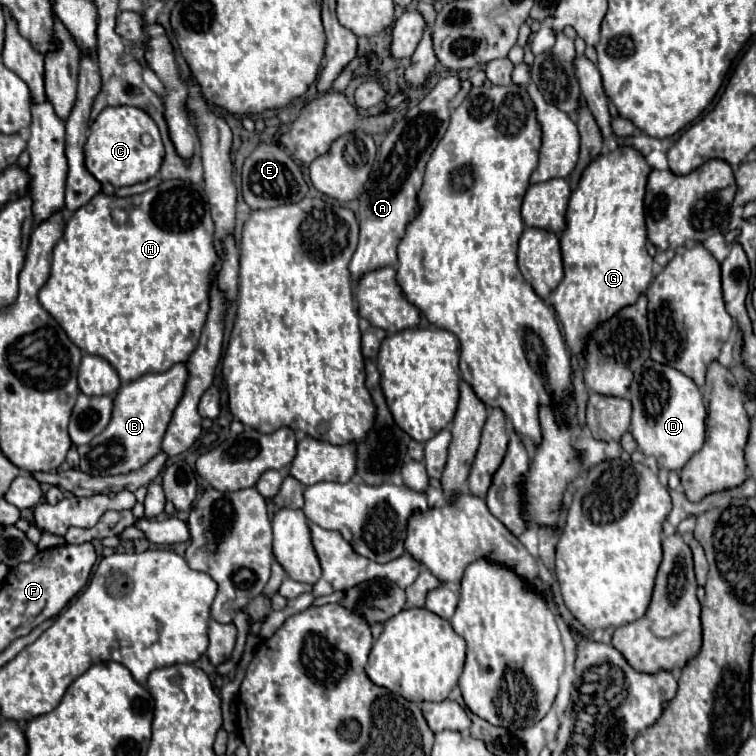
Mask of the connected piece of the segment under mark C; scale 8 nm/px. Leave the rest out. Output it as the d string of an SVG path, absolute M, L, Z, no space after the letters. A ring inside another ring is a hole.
M134 106L104 108L90 126L90 134L84 146L86 168L98 182L110 182L112 186L130 186L146 182L156 176L164 160L164 146L154 120Z

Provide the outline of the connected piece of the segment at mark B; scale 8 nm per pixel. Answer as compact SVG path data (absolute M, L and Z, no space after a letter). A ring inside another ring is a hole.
M174 364L168 372L146 374L124 384L114 396L114 412L110 424L90 442L90 448L80 448L80 470L92 476L126 474L142 468L160 452L162 438L174 408L186 388L186 364Z

